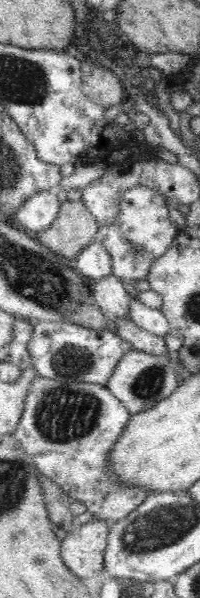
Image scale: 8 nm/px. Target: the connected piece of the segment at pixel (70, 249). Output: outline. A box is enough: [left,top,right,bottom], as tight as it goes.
[34,200,98,262]

